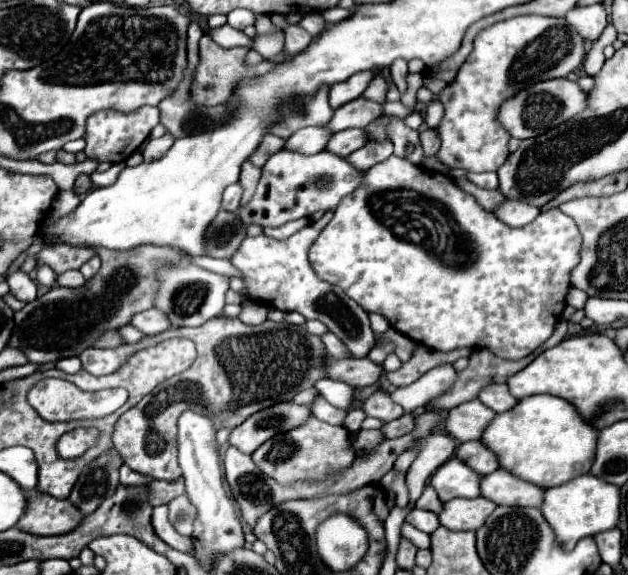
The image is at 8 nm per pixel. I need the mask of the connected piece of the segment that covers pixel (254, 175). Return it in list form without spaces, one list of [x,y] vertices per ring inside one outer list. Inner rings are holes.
[[[249,161],[243,163],[243,167],[241,167],[241,179],[239,179],[239,183],[243,185],[241,207],[245,207],[251,201],[251,197],[255,195],[255,187],[257,187],[259,179],[261,179],[261,169],[257,169],[255,165],[251,165]]]

